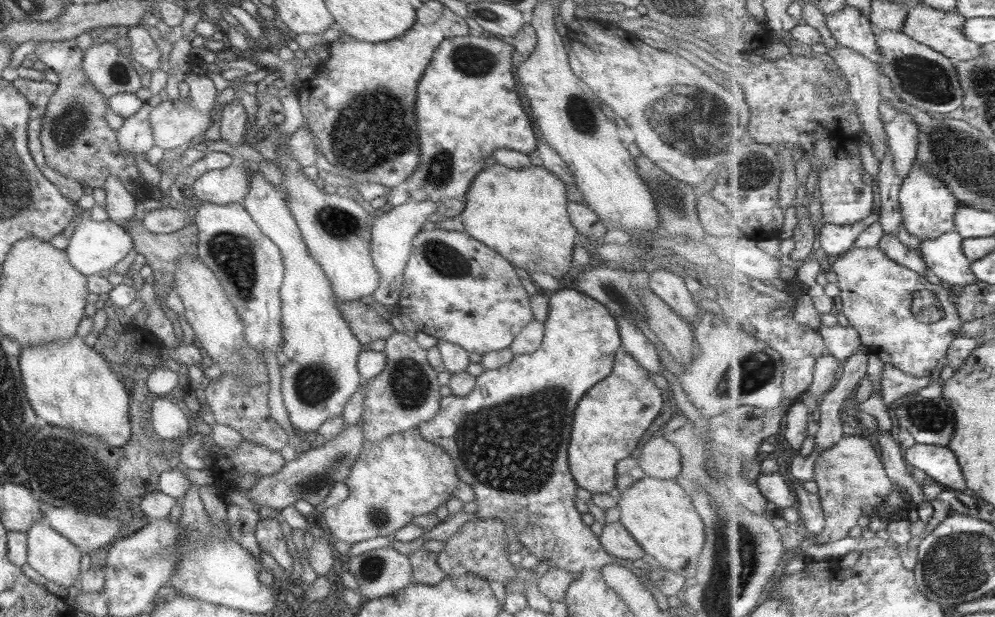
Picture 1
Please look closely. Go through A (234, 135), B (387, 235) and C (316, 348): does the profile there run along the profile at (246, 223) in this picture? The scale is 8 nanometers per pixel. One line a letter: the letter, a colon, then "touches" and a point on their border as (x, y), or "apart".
A: apart
B: apart
C: touches (281, 264)

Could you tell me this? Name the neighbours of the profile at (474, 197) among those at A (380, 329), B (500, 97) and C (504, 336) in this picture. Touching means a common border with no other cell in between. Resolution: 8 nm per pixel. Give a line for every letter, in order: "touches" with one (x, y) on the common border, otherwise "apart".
A: apart
B: touches (467, 188)
C: touches (486, 247)

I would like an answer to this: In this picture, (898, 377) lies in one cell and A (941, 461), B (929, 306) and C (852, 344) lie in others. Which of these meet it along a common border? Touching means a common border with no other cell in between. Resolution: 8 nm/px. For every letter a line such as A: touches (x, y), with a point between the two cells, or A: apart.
A: apart
B: touches (905, 371)
C: apart

